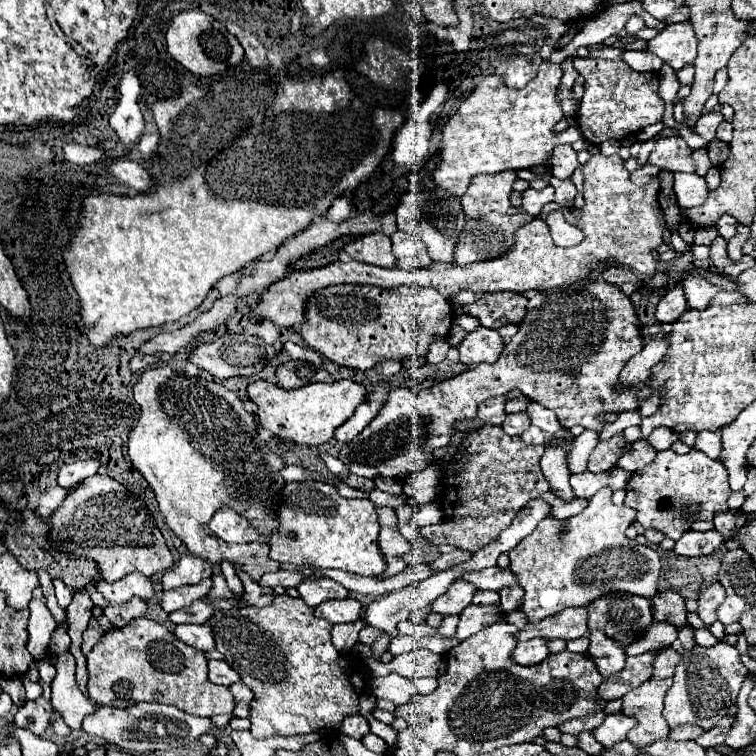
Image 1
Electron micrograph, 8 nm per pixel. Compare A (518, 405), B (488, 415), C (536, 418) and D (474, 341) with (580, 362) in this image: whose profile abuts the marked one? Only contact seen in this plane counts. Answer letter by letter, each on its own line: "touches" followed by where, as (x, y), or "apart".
A: touches (526, 396)
B: touches (487, 399)
C: touches (549, 409)
D: touches (493, 362)

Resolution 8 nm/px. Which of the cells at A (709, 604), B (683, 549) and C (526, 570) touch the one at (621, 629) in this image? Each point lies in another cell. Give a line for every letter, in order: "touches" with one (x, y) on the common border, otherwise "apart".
A: apart
B: apart
C: touches (622, 592)

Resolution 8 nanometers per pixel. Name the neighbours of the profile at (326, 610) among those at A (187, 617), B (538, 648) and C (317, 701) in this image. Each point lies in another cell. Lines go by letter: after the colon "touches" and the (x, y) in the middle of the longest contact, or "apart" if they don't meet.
A: apart
B: apart
C: touches (321, 617)

